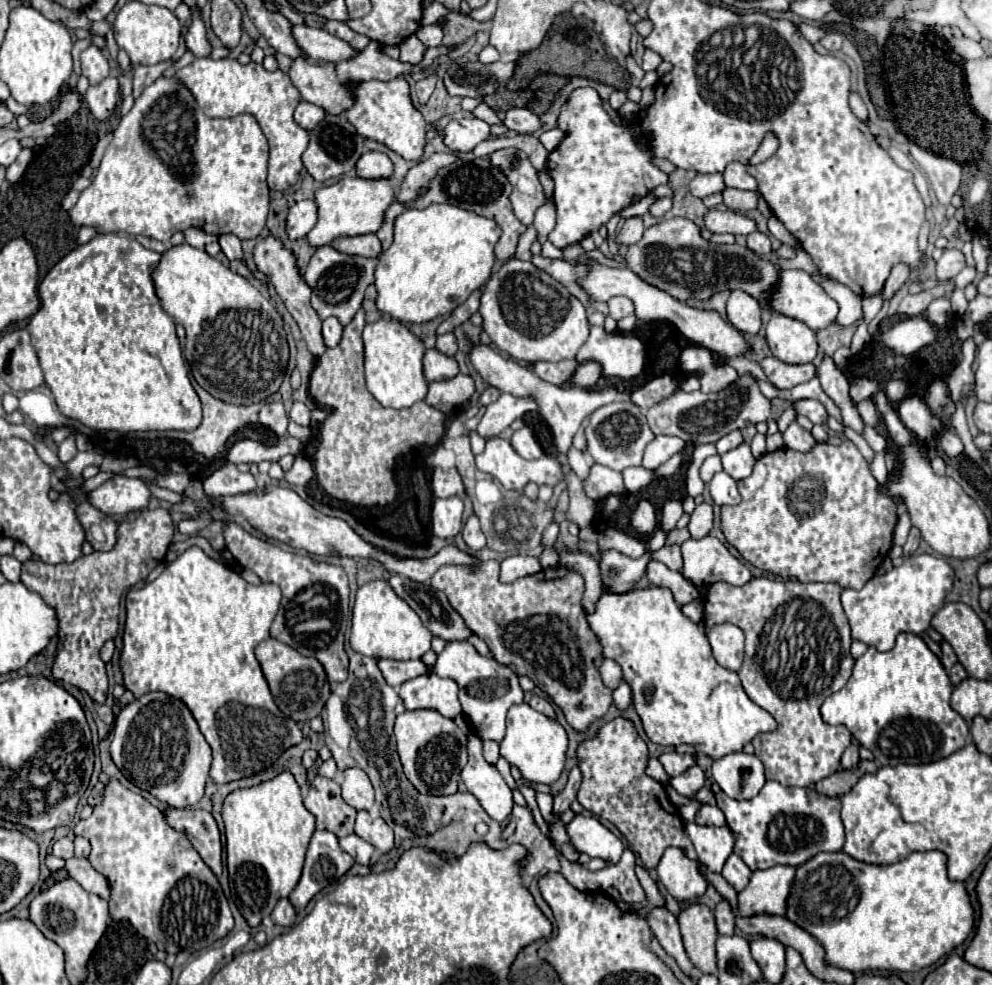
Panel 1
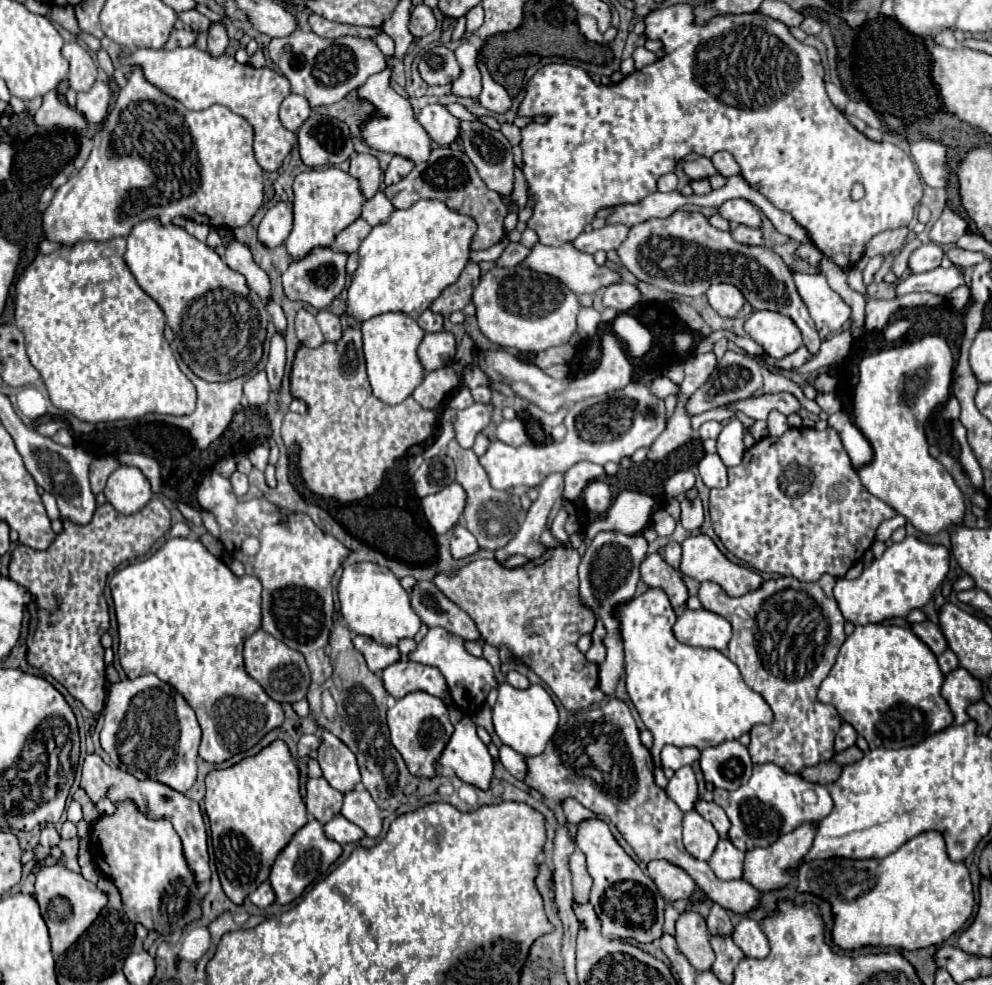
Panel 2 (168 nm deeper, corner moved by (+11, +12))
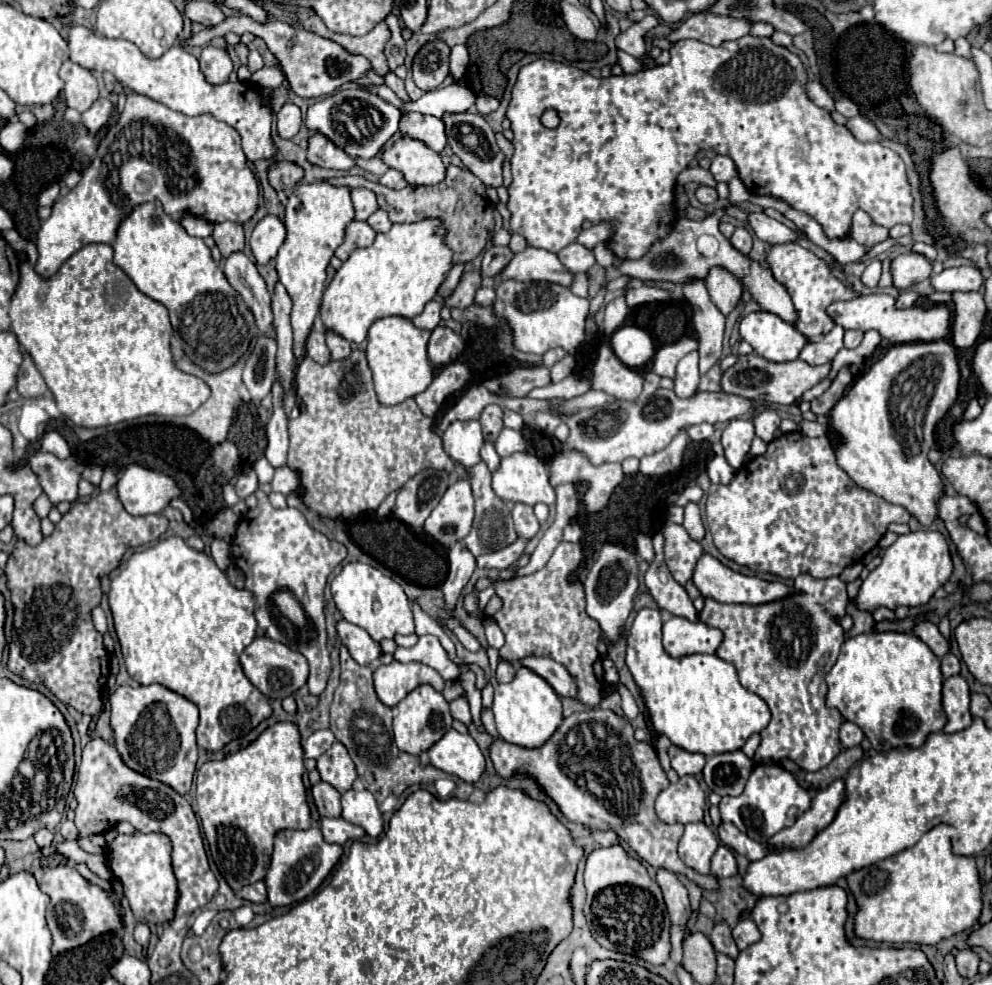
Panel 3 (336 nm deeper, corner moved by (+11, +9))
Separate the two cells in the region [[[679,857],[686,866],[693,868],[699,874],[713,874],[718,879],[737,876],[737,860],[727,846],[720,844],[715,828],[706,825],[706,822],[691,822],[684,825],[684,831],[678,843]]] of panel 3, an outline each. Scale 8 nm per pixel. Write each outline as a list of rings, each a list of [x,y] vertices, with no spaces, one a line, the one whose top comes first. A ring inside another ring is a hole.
[[[704,821],[691,822],[684,825],[678,853],[686,866],[706,875],[710,873],[711,857],[715,855],[719,845],[715,828],[707,826]]]
[[[720,844],[715,855],[711,857],[710,874],[713,874],[718,879],[732,878],[737,876],[737,866],[733,851],[727,846]]]

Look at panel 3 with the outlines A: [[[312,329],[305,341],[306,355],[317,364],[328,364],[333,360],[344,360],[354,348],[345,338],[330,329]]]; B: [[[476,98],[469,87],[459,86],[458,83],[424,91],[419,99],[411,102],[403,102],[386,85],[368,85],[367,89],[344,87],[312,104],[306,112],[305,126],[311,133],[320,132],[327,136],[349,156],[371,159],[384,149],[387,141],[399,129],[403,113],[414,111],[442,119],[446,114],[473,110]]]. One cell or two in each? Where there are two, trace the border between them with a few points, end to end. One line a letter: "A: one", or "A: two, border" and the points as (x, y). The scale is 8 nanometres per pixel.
A: two, border (323, 329), (325, 343), (331, 359)
B: two, border (367, 90), (376, 93), (402, 113)

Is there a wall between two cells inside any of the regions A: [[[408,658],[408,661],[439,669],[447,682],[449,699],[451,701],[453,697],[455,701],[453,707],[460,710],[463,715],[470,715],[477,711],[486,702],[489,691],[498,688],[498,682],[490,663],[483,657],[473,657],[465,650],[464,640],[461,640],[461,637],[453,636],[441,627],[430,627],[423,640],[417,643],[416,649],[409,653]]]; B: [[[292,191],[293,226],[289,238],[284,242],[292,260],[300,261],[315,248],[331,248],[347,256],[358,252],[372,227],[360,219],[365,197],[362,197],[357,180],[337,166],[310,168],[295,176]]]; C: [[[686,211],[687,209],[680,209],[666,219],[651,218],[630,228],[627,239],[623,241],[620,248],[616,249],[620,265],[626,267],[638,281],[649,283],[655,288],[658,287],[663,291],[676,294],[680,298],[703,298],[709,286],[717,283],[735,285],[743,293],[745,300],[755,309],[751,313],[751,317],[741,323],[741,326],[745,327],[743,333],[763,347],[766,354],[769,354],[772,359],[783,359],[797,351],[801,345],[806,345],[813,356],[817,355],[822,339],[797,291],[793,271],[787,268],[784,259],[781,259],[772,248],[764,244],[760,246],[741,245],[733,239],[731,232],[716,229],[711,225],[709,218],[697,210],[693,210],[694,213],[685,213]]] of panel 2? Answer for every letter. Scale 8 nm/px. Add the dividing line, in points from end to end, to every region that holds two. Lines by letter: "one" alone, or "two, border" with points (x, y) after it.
A: one
B: two, border (359, 218), (357, 217), (353, 220), (335, 237), (331, 247)
C: two, border (755, 310), (774, 310), (787, 316), (800, 331), (801, 341), (804, 344)

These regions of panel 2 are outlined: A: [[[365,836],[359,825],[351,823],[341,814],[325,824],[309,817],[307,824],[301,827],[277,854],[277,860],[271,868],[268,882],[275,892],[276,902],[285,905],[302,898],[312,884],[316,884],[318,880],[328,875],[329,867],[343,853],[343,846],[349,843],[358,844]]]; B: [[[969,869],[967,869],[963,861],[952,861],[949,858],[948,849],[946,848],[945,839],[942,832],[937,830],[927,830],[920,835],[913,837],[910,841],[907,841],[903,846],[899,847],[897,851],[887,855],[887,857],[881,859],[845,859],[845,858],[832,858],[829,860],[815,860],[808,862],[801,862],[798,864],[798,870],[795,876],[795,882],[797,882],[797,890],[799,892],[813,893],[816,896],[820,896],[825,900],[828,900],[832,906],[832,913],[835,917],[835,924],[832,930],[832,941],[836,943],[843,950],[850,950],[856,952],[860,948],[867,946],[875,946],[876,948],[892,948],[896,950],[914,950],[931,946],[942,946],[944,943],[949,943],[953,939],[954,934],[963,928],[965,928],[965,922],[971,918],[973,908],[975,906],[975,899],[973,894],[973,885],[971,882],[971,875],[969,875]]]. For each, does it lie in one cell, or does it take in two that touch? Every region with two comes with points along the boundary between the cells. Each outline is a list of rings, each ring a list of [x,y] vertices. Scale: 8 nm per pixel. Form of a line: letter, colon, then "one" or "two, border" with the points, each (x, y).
A: two, border (324, 824), (323, 832), (342, 846)
B: one

